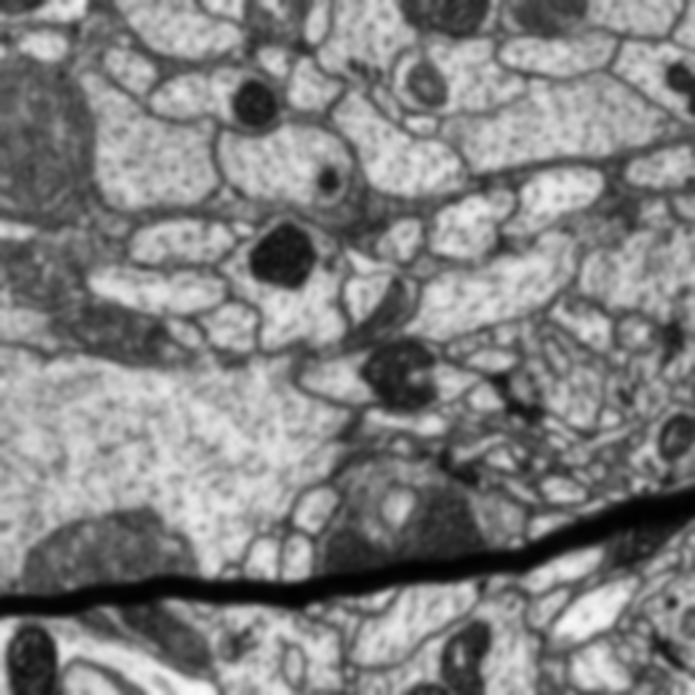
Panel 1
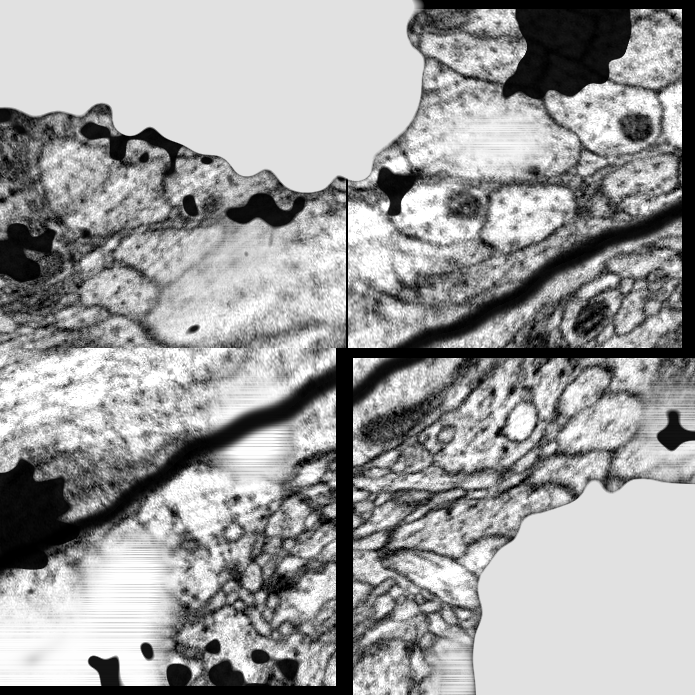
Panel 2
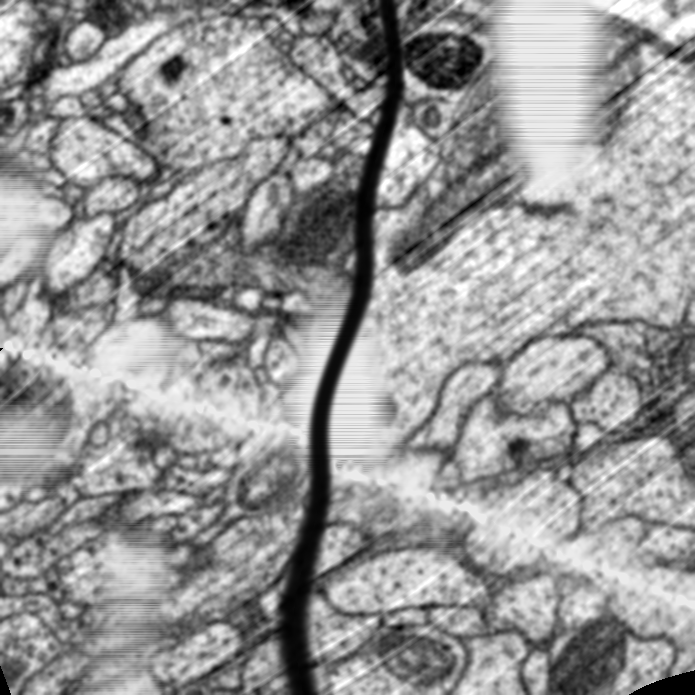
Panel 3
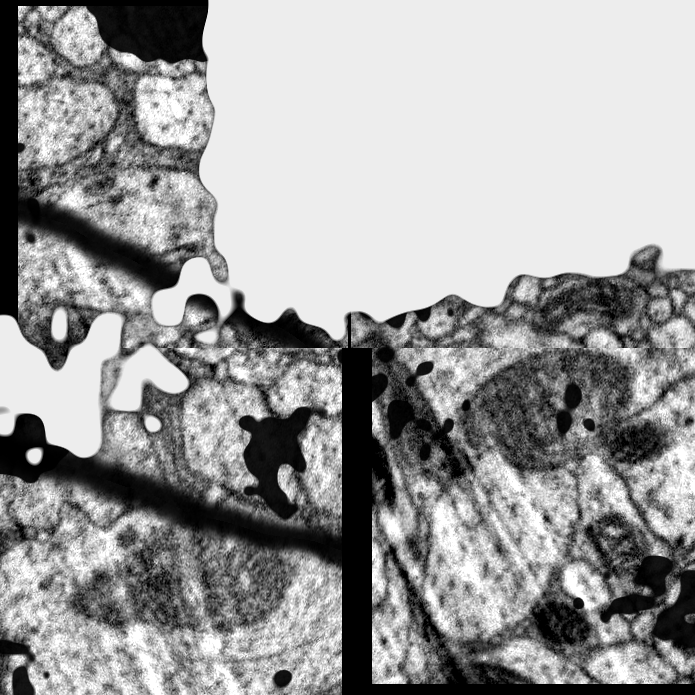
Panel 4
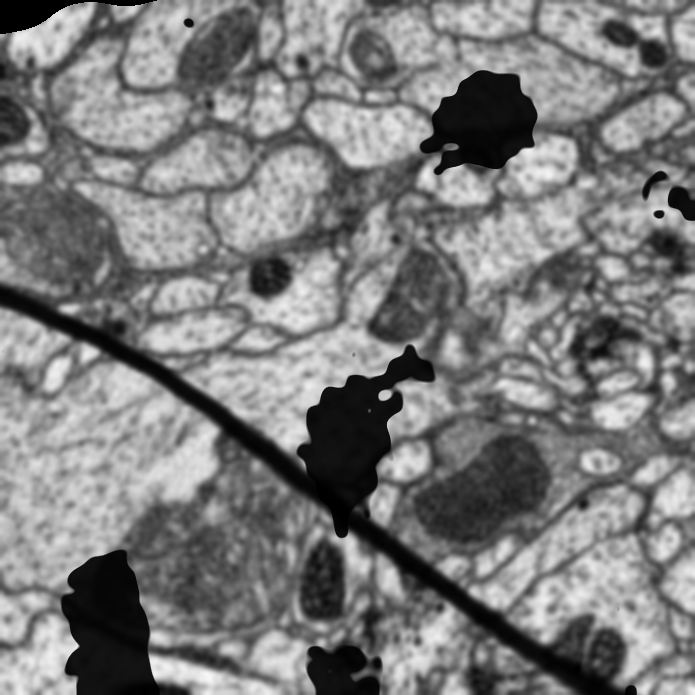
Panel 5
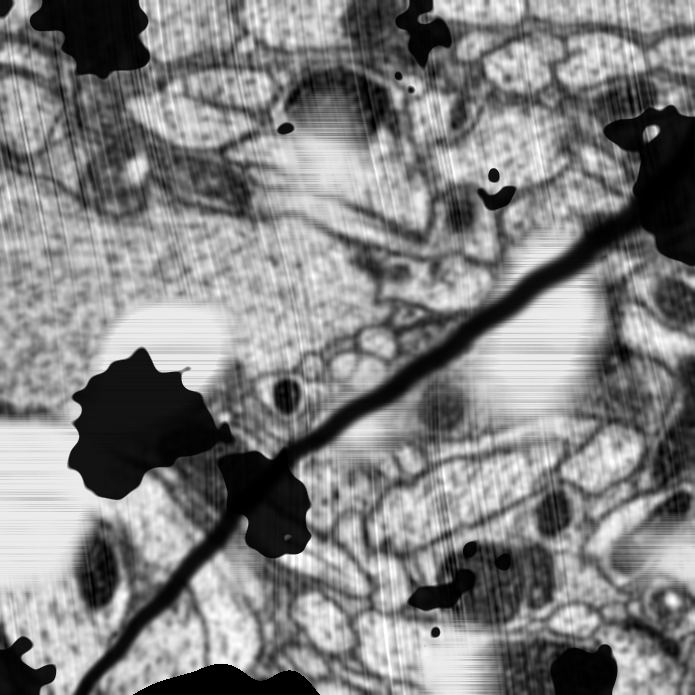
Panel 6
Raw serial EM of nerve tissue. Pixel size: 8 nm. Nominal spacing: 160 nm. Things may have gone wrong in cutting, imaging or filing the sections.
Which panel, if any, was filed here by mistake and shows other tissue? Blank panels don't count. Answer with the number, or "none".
none

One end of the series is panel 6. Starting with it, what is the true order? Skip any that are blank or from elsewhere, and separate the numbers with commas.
6, 1, 5, 3, 2, 4

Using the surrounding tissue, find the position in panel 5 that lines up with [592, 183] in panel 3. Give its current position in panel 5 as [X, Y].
[168, 457]

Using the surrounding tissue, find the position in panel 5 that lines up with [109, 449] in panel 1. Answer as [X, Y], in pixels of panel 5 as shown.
[168, 437]

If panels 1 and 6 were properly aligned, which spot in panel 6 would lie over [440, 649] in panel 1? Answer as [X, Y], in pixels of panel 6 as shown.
[499, 511]

